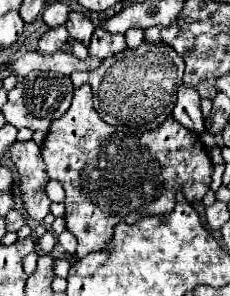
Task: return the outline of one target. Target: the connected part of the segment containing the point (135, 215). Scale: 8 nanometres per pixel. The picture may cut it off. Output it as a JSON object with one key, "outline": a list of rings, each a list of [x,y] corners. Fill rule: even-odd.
{"outline":[[[82,85],[74,91],[74,99],[70,109],[56,121],[42,143],[42,157],[46,163],[46,173],[50,179],[62,183],[66,191],[66,229],[76,235],[76,259],[86,257],[92,251],[102,251],[112,241],[112,229],[116,223],[134,225],[142,217],[162,217],[168,215],[170,209],[176,205],[176,191],[182,189],[188,203],[200,203],[206,191],[210,189],[210,175],[212,175],[212,161],[208,157],[206,147],[202,145],[200,137],[180,125],[172,115],[158,129],[142,131],[136,125],[108,125],[100,119],[100,115],[92,107],[92,91],[90,85]]]}

